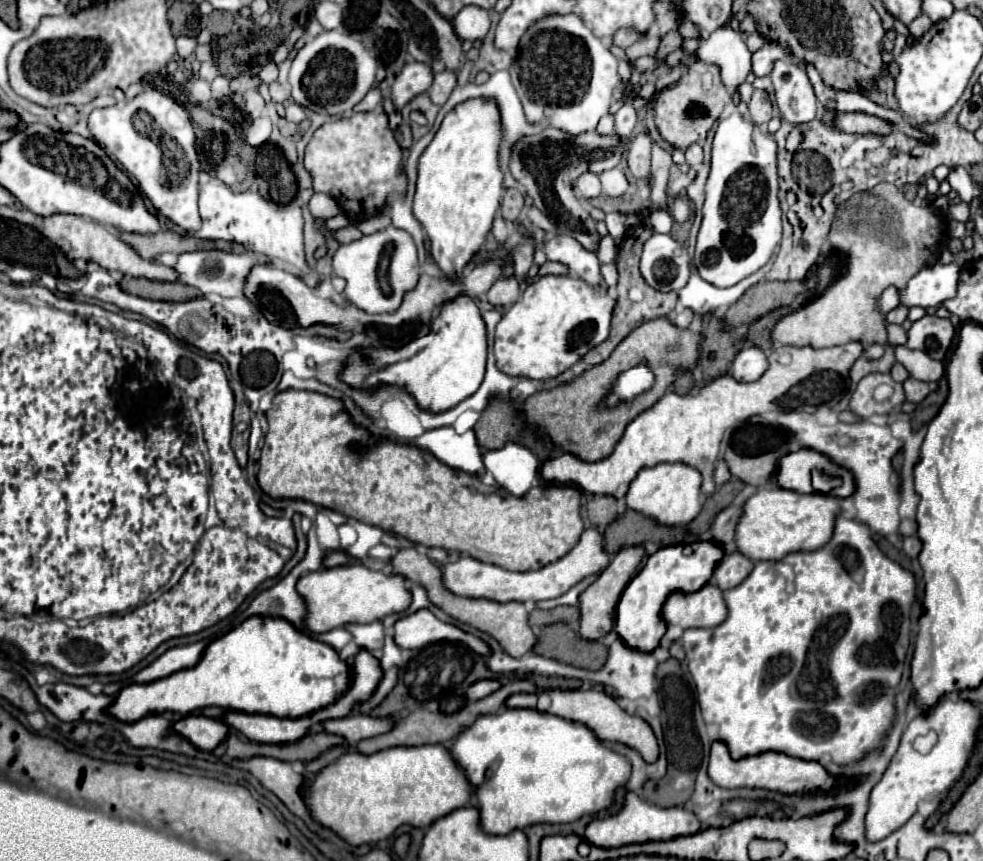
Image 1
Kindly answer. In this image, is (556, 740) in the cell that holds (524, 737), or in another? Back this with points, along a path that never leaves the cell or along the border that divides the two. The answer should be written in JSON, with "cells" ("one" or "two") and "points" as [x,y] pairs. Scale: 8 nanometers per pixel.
{"cells":"one","points":[[540,737]]}

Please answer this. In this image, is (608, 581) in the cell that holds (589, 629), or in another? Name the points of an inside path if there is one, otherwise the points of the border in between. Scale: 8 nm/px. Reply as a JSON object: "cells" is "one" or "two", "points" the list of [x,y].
{"cells":"one","points":[[601,604]]}

